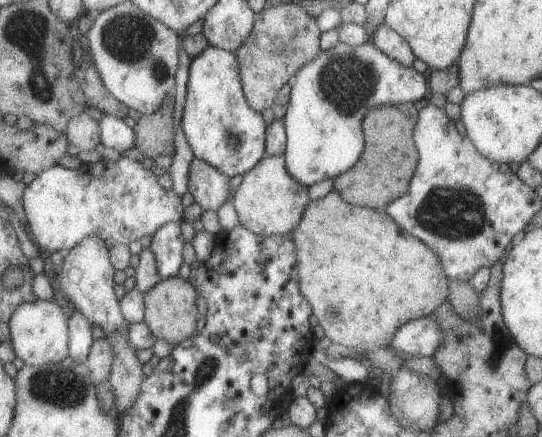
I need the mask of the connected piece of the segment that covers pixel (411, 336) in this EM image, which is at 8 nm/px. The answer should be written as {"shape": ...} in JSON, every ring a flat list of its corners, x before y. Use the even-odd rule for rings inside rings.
{"shape":[[428,315,399,326,387,347,401,356,431,357,437,350,443,334,437,328,437,320]]}

